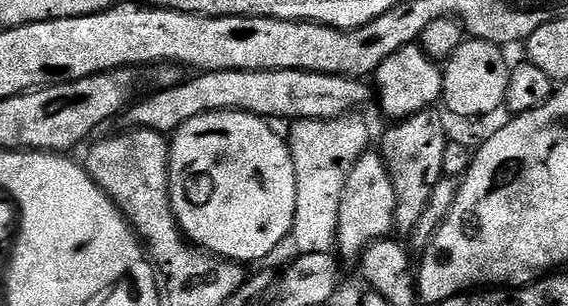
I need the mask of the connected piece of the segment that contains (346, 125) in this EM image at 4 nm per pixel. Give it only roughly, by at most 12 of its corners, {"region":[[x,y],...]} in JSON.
{"region":[[362,114],[290,124],[299,255],[335,247]]}

